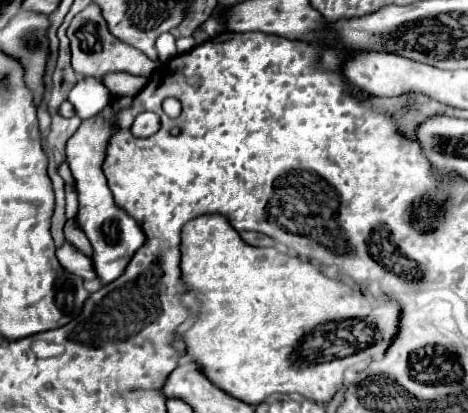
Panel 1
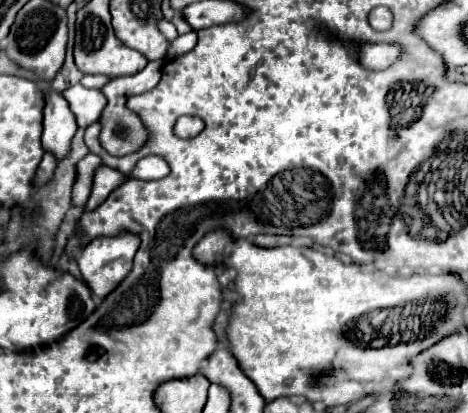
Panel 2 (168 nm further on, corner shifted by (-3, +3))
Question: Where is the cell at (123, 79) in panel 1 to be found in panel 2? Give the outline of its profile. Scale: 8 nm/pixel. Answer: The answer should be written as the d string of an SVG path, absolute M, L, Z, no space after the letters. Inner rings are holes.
M84 75L82 77L82 85L88 87L88 89L102 89L110 79L106 75Z

